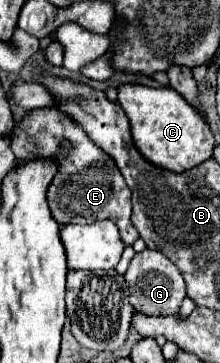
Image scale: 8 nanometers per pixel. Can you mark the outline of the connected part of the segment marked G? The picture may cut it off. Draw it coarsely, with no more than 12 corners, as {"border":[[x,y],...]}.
{"border":[[138,252],[124,274],[134,312],[174,316],[186,298],[178,268]]}

